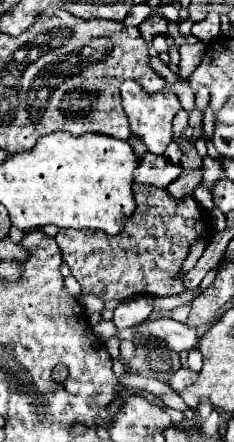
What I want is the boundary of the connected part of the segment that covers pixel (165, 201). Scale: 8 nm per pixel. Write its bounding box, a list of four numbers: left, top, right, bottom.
[55,184,211,300]

